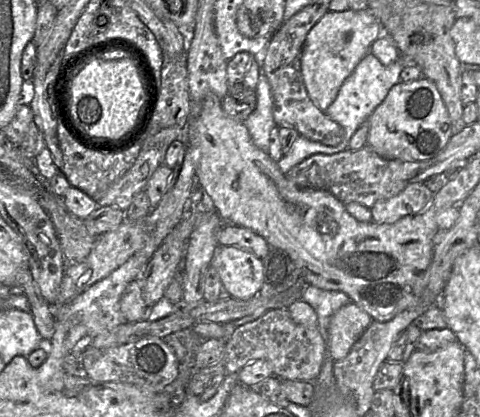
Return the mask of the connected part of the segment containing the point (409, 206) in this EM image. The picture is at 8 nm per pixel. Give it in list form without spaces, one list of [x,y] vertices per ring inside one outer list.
[[[411,183],[396,196],[378,200],[372,206],[369,209],[372,222],[390,224],[406,216],[421,213],[432,204],[434,196],[425,183]]]

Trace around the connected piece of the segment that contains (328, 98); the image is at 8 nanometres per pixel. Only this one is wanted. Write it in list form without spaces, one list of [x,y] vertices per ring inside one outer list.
[[[369,9],[328,11],[308,32],[301,56],[301,72],[311,101],[323,112],[337,97],[345,79],[370,52],[383,27]]]

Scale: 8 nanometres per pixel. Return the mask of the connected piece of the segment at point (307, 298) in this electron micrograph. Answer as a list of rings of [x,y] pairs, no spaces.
[[[306,286],[302,300],[310,305],[318,317],[318,328],[327,343],[328,327],[331,317],[343,306],[352,302],[350,297],[341,291],[331,291]]]

